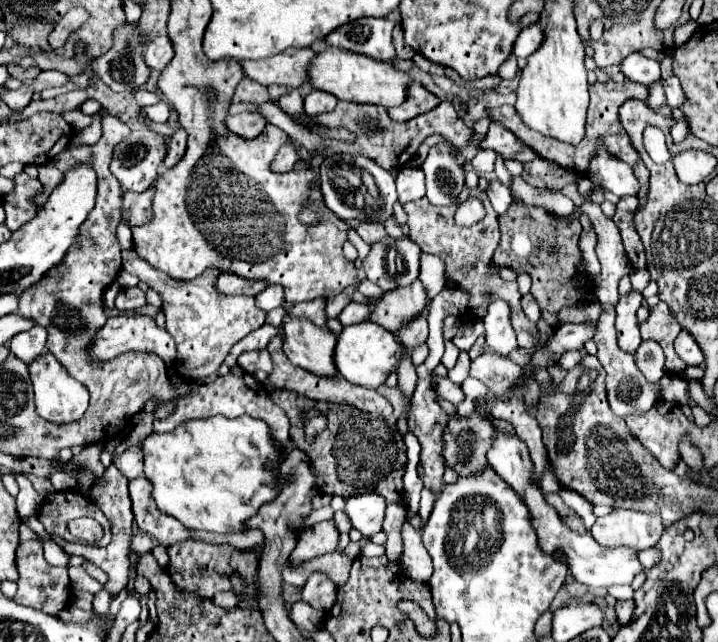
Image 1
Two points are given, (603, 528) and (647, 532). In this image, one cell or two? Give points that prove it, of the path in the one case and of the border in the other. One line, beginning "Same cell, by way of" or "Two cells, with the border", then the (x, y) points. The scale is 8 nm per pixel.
Same cell, by way of (625, 528)

